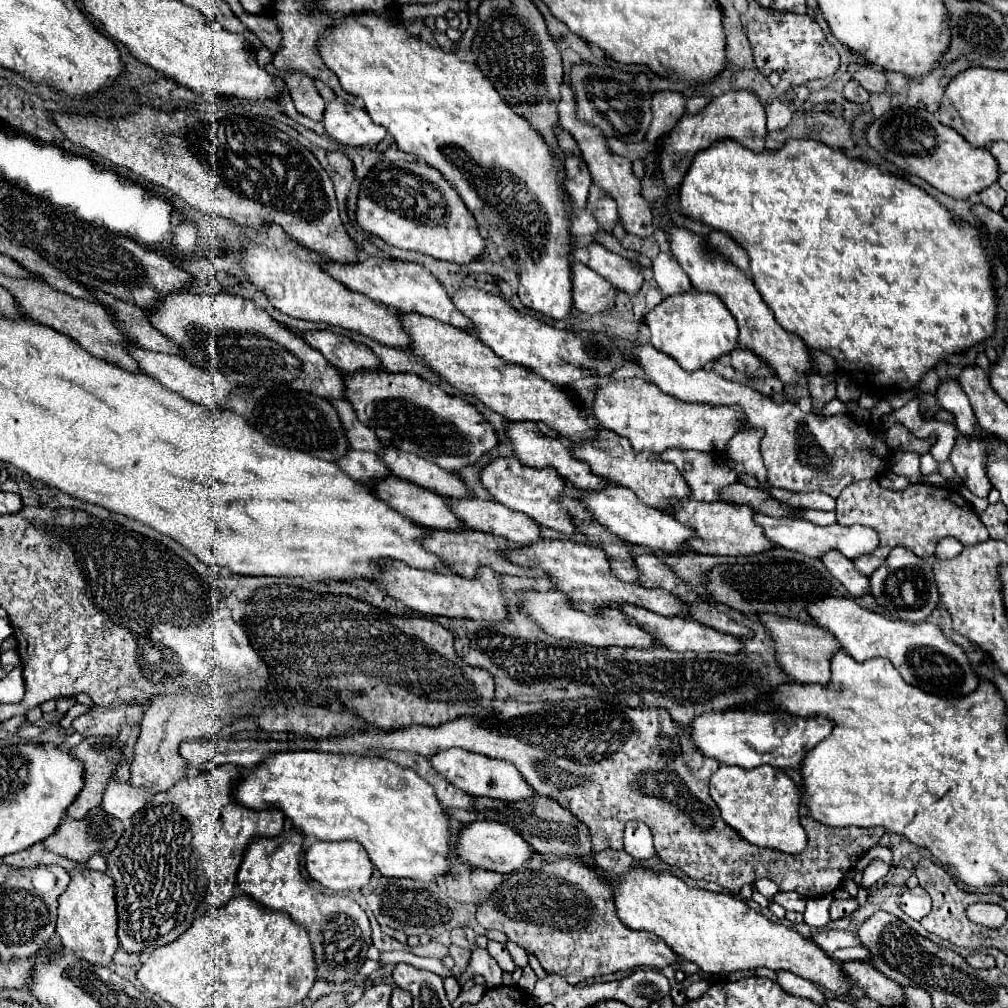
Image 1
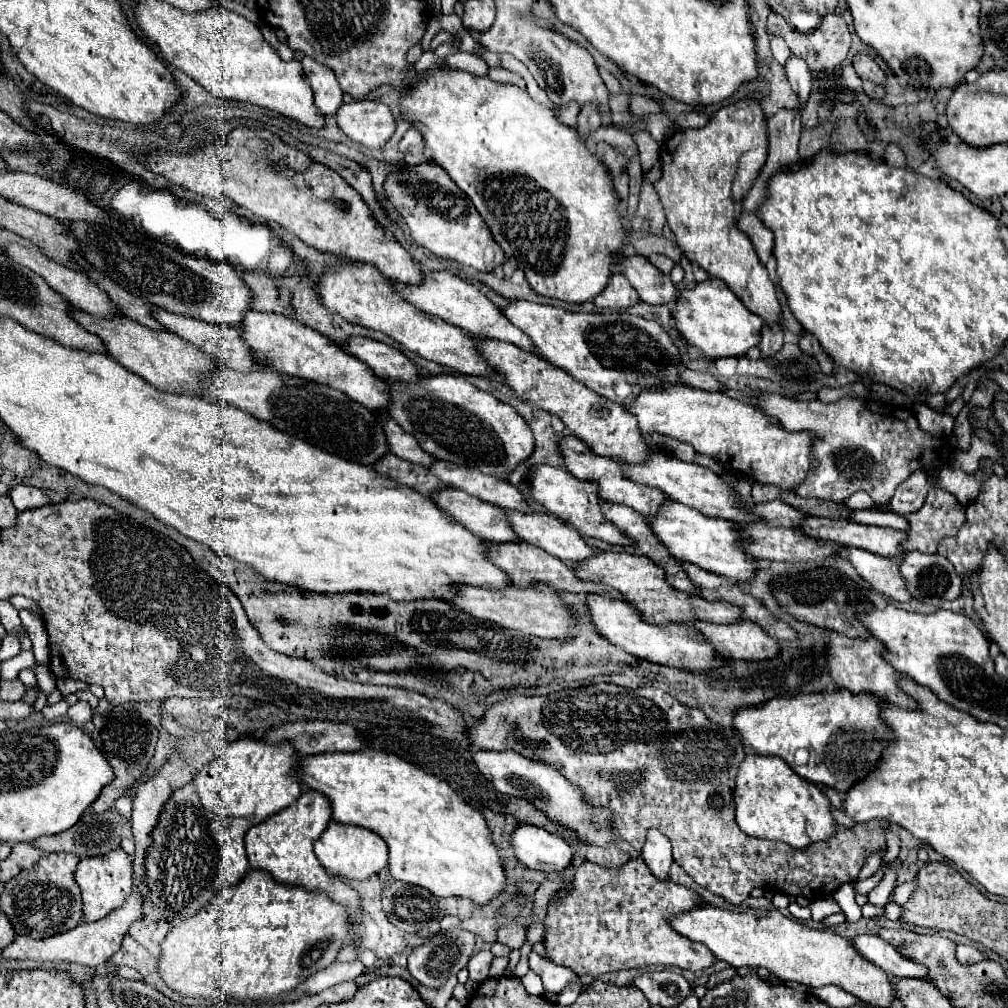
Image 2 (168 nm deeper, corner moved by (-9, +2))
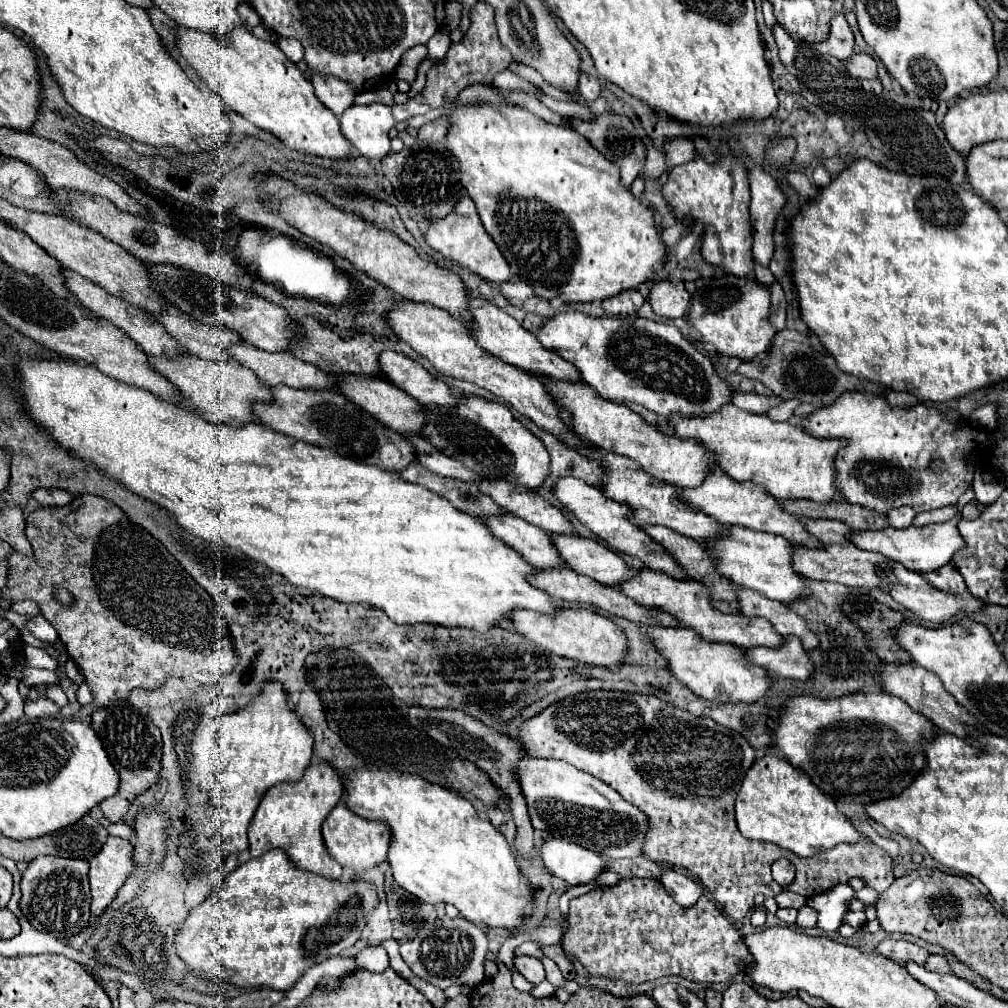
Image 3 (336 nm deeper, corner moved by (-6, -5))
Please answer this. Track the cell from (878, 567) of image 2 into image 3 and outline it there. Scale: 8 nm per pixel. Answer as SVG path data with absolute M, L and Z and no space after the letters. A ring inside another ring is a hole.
M895 564L895 576L899 578L899 586L891 586L887 582L889 594L915 612L917 616L931 620L931 622L947 622L949 618L961 614L961 612L977 612L983 610L983 600L971 596L969 600L963 600L955 594L947 594L931 586L921 574L907 570L905 566Z

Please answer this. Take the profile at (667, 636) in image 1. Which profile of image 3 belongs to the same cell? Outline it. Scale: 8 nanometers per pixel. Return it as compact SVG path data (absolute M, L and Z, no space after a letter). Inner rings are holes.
M795 636L787 638L787 646L783 646L783 650L749 648L745 652L747 652L747 658L751 658L751 662L755 662L757 666L763 666L771 674L779 674L781 678L807 680L815 674L815 664L811 662L809 652Z

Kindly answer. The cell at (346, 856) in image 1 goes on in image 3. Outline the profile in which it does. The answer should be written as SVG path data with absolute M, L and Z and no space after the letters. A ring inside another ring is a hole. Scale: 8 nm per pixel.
M339 802L323 822L323 838L325 838L325 846L327 846L329 854L337 862L341 862L341 866L345 870L351 870L355 874L375 868L385 860L387 850L389 850L389 836L391 836L391 832L389 832L387 822L361 818L361 816L353 814L345 802Z

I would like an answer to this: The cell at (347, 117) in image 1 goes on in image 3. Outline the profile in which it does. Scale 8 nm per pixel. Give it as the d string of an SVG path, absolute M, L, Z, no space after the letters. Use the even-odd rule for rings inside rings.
M387 104L351 106L341 116L341 132L365 158L383 158L391 150L389 130L397 124Z

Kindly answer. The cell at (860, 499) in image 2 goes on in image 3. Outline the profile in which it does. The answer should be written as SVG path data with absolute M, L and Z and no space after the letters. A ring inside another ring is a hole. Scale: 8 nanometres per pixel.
M903 506L899 510L891 510L887 516L889 516L891 526L895 526L895 528L909 528L913 524L913 520L915 520L915 510L911 510L909 506Z

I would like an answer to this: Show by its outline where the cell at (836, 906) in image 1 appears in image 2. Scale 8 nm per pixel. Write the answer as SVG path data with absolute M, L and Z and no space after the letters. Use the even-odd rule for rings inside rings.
M830 897L830 899L818 899L818 901L812 901L810 903L810 911L812 911L812 919L814 921L820 921L832 913L842 913L840 905Z

